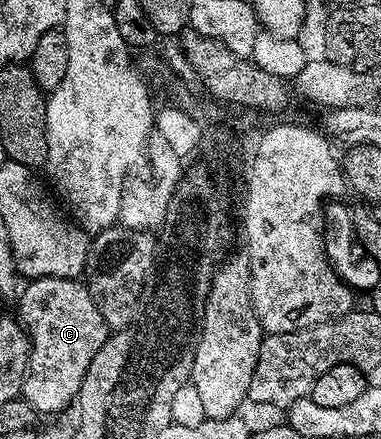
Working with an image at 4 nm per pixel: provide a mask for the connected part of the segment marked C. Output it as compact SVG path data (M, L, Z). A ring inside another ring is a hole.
M35 278L24 283L25 291L21 294L21 303L16 313L29 336L29 370L25 382L21 385L21 397L37 409L38 415L53 414L76 399L83 384L83 376L95 360L95 352L103 348L109 339L111 327L103 320L88 285L76 278Z

